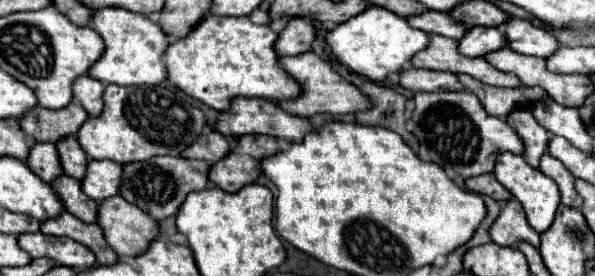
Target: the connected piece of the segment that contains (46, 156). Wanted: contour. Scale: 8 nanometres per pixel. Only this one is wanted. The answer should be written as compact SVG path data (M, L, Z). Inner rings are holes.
M37 142L27 156L27 166L31 168L33 174L37 174L43 182L55 180L59 174L63 174L59 156L53 144L49 142Z

